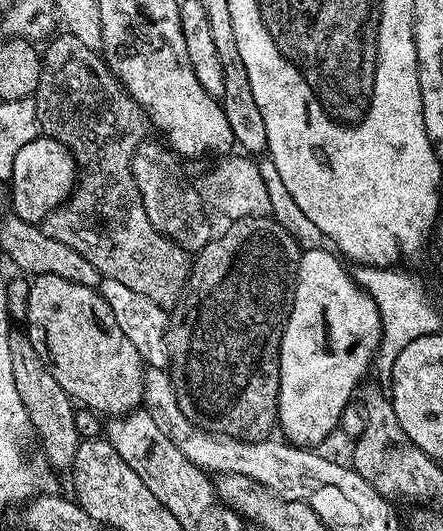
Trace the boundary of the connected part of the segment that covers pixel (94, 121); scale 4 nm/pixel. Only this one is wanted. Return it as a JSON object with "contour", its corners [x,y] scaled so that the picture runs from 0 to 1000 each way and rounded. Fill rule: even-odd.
{"contour":[[[160,66],[131,68],[104,85],[106,92],[95,92],[90,153],[84,154],[74,186],[90,250],[138,267],[138,275],[158,282],[160,296],[169,299],[174,337],[158,369],[115,401],[124,414],[151,414],[142,399],[160,399],[160,407],[178,407],[187,422],[205,422],[205,437],[192,441],[196,460],[205,463],[201,493],[219,501],[226,522],[262,527],[291,539],[291,546],[309,546],[309,554],[327,554],[345,569],[354,569],[354,576],[393,582],[422,539],[422,522],[431,518],[431,490],[415,467],[366,444],[345,418],[336,418],[336,403],[327,403],[309,343],[300,343],[300,282],[309,282],[309,275],[334,262],[332,218],[287,179],[278,160],[244,128],[239,111],[221,96],[201,92],[181,73]]]}

